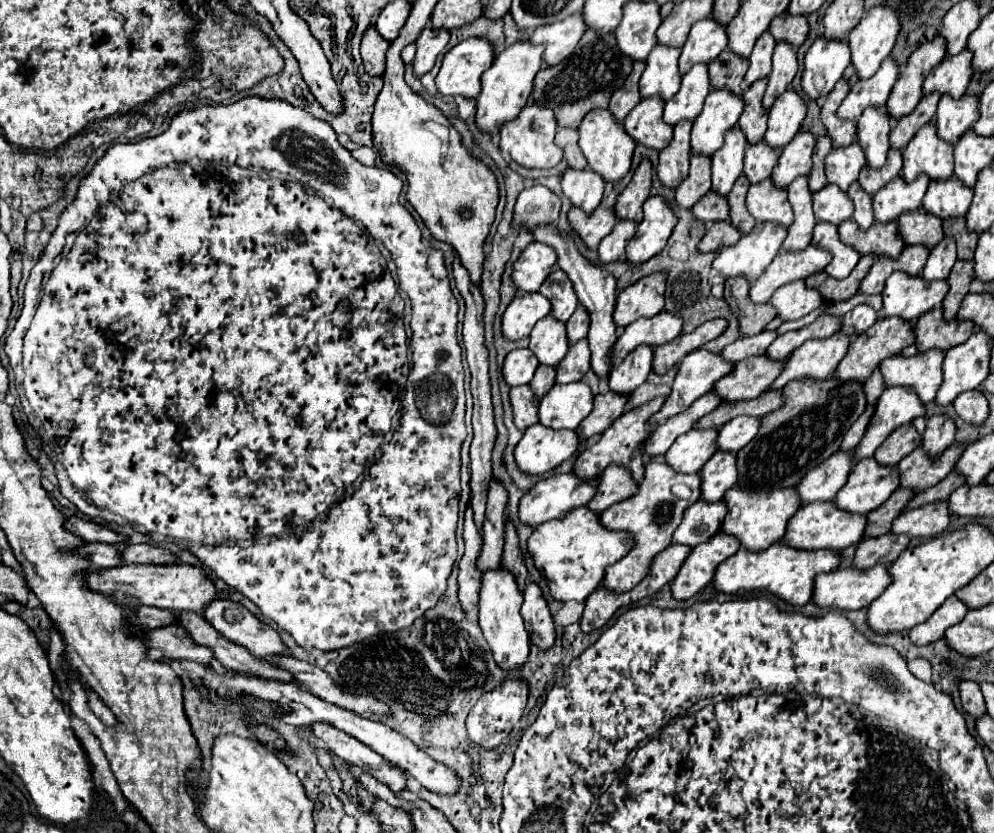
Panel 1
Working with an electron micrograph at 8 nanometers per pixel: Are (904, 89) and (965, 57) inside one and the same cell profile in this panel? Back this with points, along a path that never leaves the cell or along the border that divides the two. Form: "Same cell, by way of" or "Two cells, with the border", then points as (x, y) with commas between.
Two cells, with the border (923, 94), (923, 84), (926, 80), (926, 77), (929, 75), (929, 72), (932, 71), (932, 69), (947, 54)

